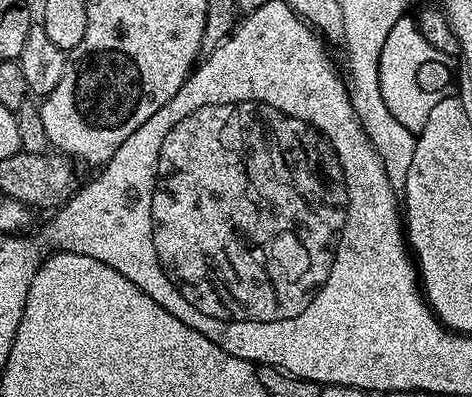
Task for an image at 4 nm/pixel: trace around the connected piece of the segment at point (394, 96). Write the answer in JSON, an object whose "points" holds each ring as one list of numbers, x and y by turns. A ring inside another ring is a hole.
{"points":[[401,22,393,29,385,46,384,56,381,58,381,84,387,104,405,126,423,126,425,116,445,92,446,80,449,80,448,71,454,60,455,57,451,54,441,52,440,30,435,34,435,46,431,48,409,22]]}

